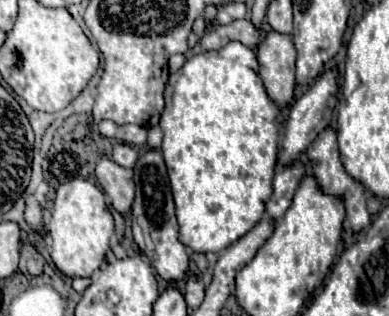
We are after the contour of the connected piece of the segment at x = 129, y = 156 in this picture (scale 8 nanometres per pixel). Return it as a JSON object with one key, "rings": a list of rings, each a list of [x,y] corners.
{"rings":[[[119,142],[119,144],[115,144],[115,146],[113,146],[113,154],[111,154],[111,158],[113,158],[119,166],[133,168],[133,166],[135,166],[135,162],[137,162],[137,152],[135,152],[135,148],[133,148],[133,146]]]}

